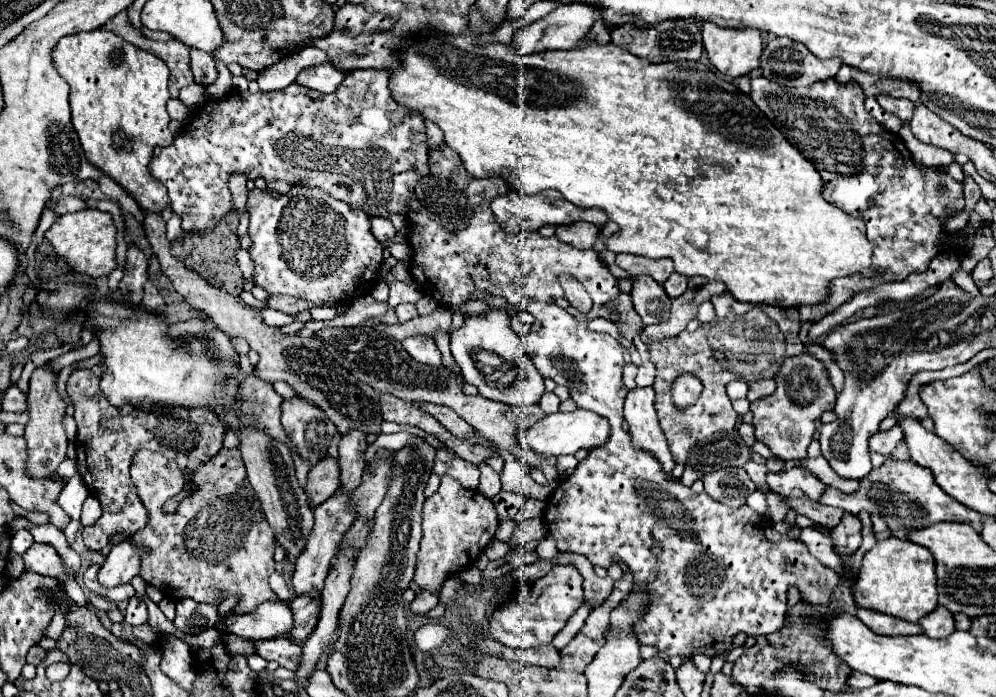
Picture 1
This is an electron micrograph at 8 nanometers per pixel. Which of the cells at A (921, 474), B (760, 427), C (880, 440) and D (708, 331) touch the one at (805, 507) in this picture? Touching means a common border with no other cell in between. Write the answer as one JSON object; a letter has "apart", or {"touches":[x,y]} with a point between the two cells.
{"A":{"touches":[832,506]},"B":"apart","C":"apart","D":"apart"}

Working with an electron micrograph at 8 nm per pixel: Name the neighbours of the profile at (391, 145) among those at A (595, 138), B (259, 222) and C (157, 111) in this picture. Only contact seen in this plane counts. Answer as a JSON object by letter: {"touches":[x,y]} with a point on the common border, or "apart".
{"A":{"touches":[398,100]},"B":{"touches":[334,197]},"C":{"touches":[152,174]}}

